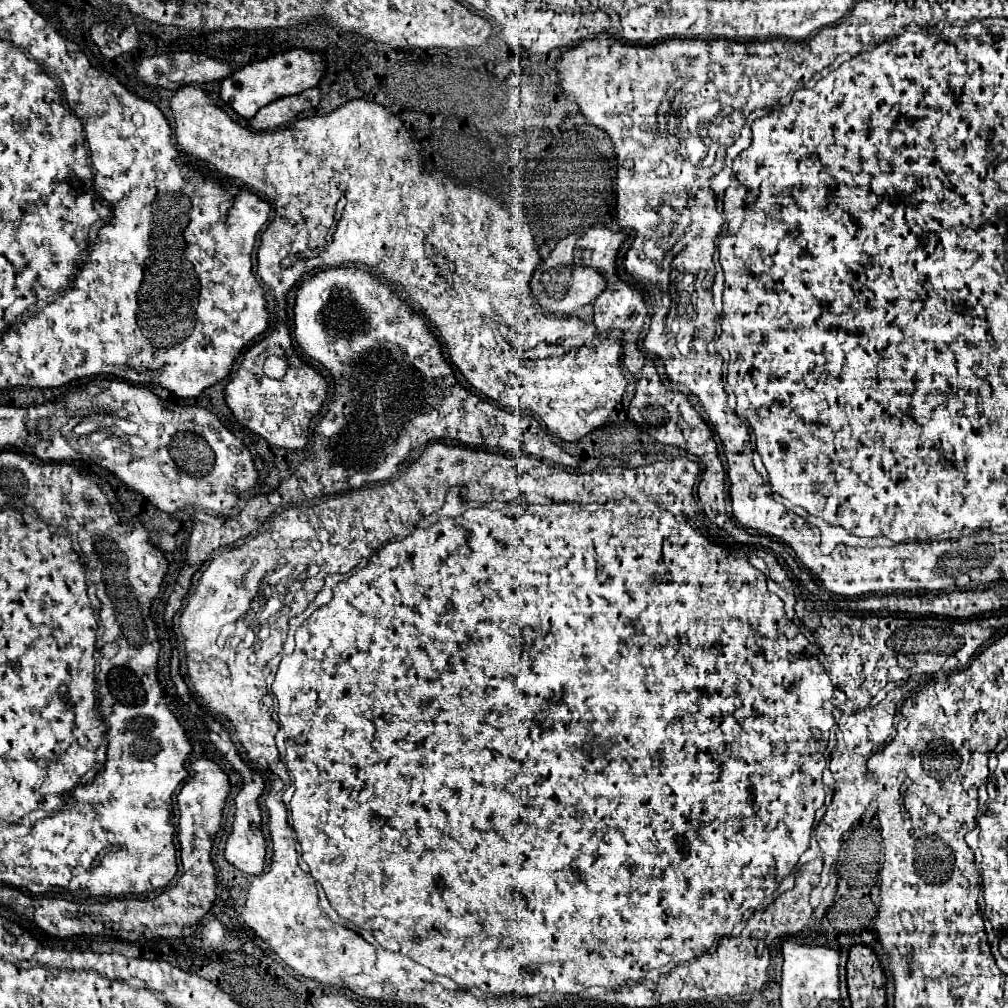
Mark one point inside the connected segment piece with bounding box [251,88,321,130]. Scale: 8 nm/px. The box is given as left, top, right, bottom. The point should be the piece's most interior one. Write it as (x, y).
(285, 110)

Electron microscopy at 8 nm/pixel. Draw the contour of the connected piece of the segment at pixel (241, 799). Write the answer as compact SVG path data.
M249 770L243 778L245 778L245 786L241 788L239 796L235 798L235 804L237 804L235 824L233 824L233 834L229 836L227 846L225 846L225 858L235 868L255 876L255 874L261 874L263 868L265 868L265 838L263 838L263 832L259 830L259 826L261 826L261 808L259 808L259 802L257 802L259 796L265 790L265 784L263 784L263 778L253 770Z

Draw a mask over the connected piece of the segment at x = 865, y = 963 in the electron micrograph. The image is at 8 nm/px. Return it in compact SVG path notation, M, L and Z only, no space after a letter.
M857 944L849 952L847 962L847 986L851 1002L875 1002L883 1000L887 976L873 952L873 948Z

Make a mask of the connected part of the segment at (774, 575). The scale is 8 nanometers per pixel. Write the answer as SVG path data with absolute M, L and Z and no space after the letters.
M757 550L756 554L765 561L770 572L770 578L778 583L788 580L785 569L777 562L773 554L764 550Z

